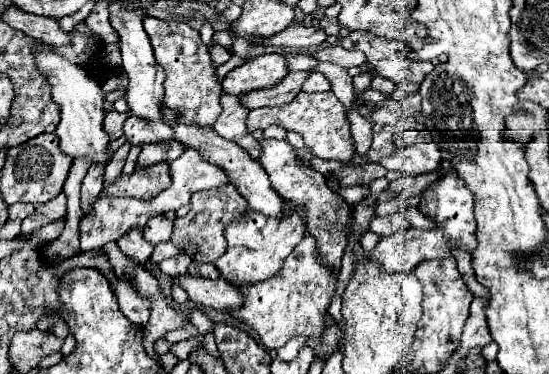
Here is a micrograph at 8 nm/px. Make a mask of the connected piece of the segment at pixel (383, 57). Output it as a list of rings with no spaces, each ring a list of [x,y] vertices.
[[[350,32],[340,38],[340,46],[346,50],[360,50],[366,56],[366,62],[374,66],[374,70],[392,80],[394,84],[402,80],[410,80],[420,84],[426,74],[434,70],[430,62],[410,60],[408,58],[408,44],[400,40],[386,40],[378,38],[372,32]]]

